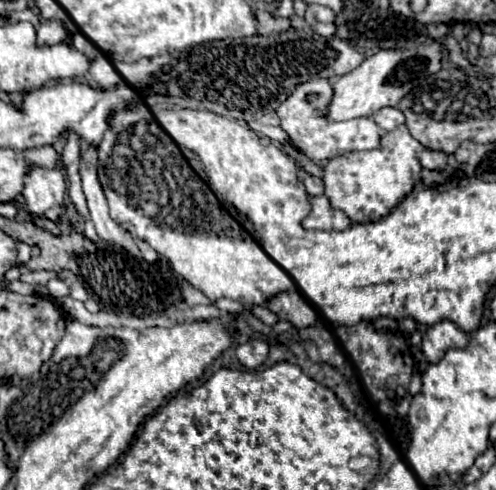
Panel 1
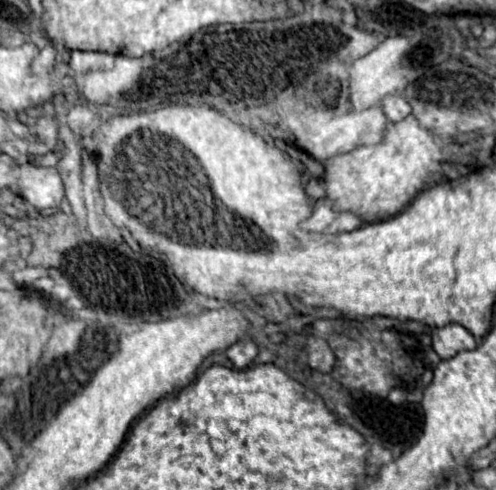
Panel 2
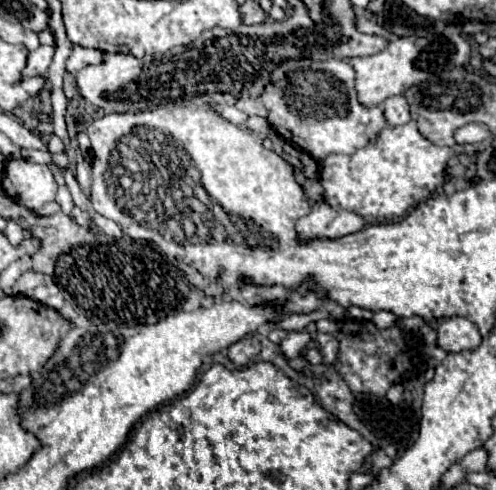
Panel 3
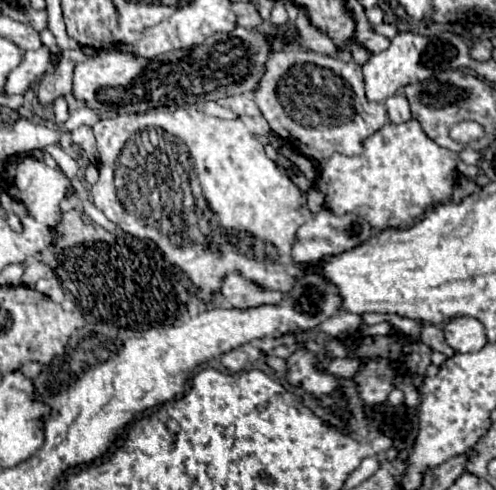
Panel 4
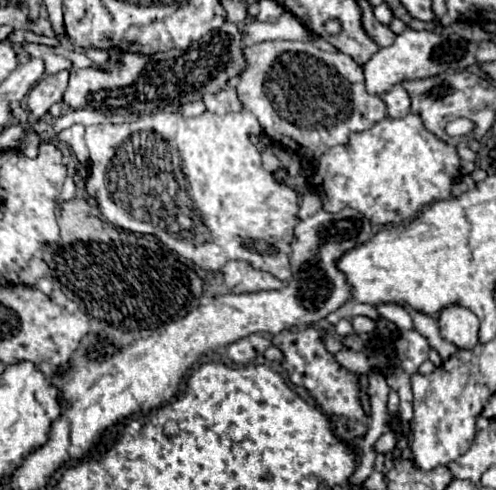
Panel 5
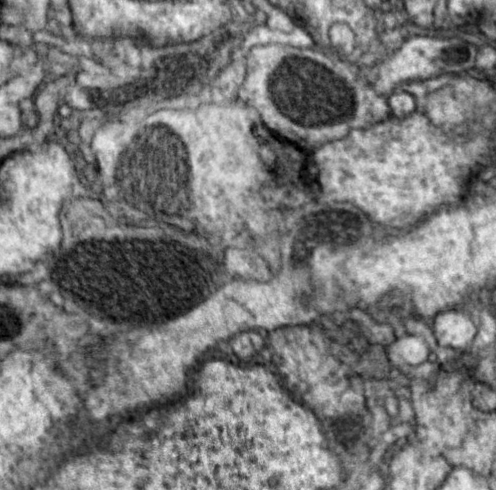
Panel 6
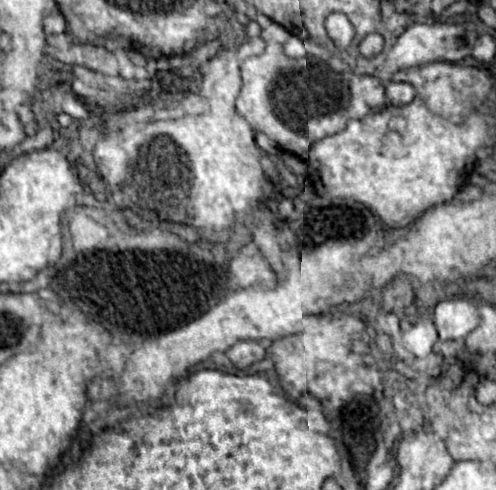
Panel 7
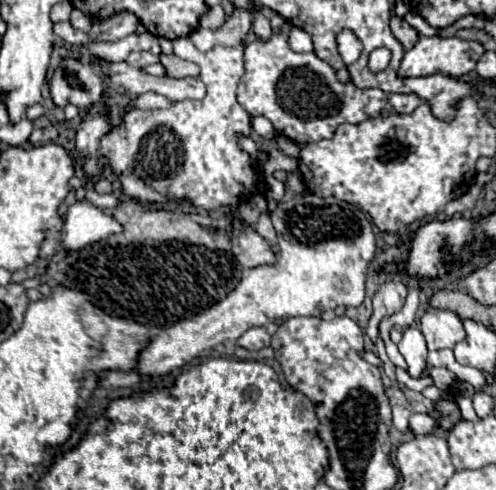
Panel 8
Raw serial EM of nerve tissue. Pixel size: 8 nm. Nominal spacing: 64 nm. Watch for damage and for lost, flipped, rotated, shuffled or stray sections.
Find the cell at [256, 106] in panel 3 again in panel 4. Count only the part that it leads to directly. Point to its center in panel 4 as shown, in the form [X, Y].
[244, 107]

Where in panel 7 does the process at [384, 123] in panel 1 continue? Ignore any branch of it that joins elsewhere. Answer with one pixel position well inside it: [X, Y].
[401, 94]

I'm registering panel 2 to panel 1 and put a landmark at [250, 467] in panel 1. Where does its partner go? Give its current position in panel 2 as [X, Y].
[238, 465]

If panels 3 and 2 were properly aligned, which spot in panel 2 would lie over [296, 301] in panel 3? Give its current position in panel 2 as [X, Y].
[294, 303]

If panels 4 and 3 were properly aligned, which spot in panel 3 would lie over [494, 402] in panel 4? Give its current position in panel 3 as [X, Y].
[491, 405]

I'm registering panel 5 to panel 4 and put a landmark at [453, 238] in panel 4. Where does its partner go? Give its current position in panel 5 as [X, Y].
[446, 230]

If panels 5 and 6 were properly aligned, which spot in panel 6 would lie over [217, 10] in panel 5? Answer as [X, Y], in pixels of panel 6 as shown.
[227, 8]

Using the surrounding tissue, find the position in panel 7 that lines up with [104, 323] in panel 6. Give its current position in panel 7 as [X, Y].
[99, 336]

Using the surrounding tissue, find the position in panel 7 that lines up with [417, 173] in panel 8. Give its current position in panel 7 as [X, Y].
[421, 165]

